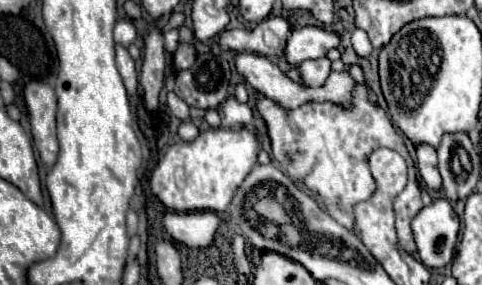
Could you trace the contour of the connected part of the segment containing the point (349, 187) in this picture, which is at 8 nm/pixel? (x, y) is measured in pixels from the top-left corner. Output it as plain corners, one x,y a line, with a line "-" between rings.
365,82
355,84
351,108
343,108
341,104
333,104
333,102
307,102
295,110
285,110
277,102
269,100
265,94
257,94
257,112
265,120
267,136
271,140
271,154
273,160
279,164
279,168
293,182
301,182
311,192
311,196
319,204
323,204
325,212
353,234
359,234
355,230
353,208
357,202
363,202
373,194
373,176
367,164
371,150
385,146
399,152
409,166
409,184
405,186
405,192
397,196
395,228
401,248
413,254
417,246
413,240
411,222
423,208
421,188
415,176
415,162
409,156
403,138
393,128
385,110
379,104
373,104
367,92
369,86

